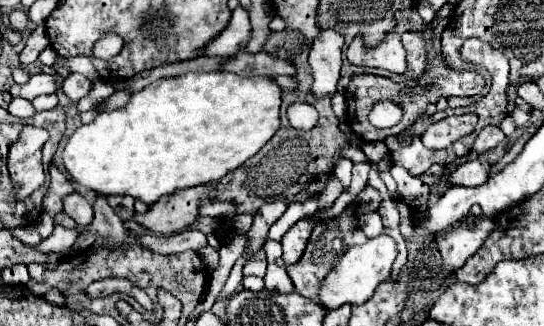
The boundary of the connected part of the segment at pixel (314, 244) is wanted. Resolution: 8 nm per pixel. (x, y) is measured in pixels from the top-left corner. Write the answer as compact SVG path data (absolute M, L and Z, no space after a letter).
M367 186L367 188L361 192L361 196L351 204L349 212L345 212L345 216L341 216L341 220L329 220L329 222L325 222L325 224L315 226L315 230L313 230L313 234L311 234L311 238L309 238L309 242L307 242L307 248L305 248L305 252L303 252L303 256L301 256L301 260L299 260L297 264L286 266L282 258L276 260L277 265L287 267L287 274L289 274L289 278L293 280L295 290L297 290L301 296L305 296L305 298L309 298L309 300L313 300L313 302L319 300L321 282L323 282L325 276L331 272L331 268L341 260L341 256L343 256L351 246L367 242L367 236L365 236L365 234L359 230L359 226L357 226L357 218L359 218L363 212L377 210L379 204L381 204L379 192L377 192L375 188L371 188L371 186Z

